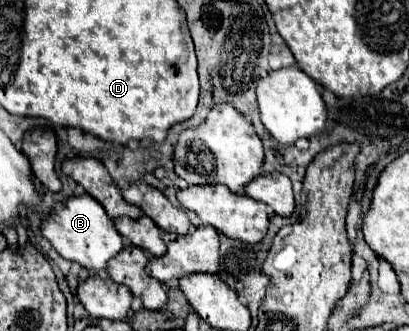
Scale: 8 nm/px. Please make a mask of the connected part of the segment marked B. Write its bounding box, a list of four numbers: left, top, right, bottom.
[41,194,123,272]

